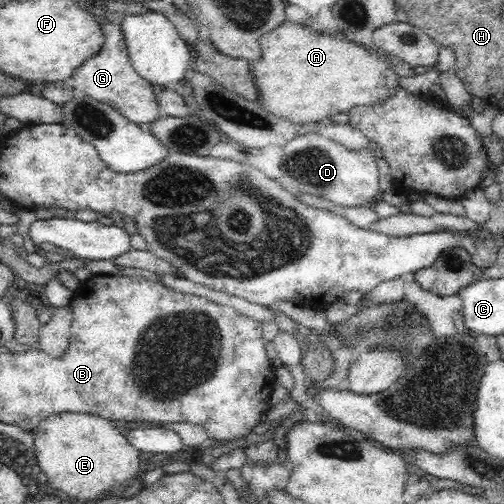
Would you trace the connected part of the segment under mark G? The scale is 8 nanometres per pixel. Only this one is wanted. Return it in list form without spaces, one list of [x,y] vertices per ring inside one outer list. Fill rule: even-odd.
[[[114,18],[103,20],[102,31],[103,46],[95,55],[76,68],[72,76],[74,78],[73,88],[81,96],[87,95],[100,103],[108,104],[128,121],[147,127],[160,118],[153,88],[148,81],[136,73],[135,68],[132,68],[121,25],[114,22]]]

